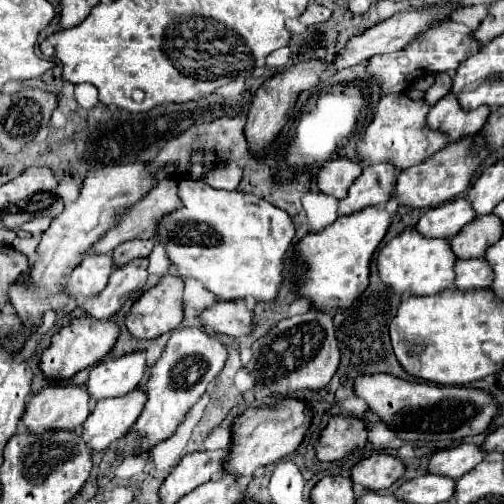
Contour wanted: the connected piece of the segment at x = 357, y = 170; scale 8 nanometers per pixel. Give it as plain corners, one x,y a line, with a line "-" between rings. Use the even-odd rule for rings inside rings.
333,158
333,160
327,160
319,170
317,186
321,192
341,200
347,196
349,186
355,182
359,174
361,174
361,166
355,160

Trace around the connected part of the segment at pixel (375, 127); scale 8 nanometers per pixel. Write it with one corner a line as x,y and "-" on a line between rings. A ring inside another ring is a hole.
385,94
375,110
373,122
365,130
363,138
357,142
357,154
369,164
391,162
399,170
421,164
441,148
449,144
449,136
427,126
429,104
425,100
413,100
407,94

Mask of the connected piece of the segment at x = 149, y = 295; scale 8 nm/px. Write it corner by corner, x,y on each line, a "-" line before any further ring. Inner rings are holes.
165,274
157,286
143,292
127,314
127,328
135,338
157,338
177,330
183,320
183,280

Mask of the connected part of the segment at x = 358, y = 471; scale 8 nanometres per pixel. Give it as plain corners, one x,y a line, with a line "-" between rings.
373,454
355,464
351,470
351,480
367,490
387,490
405,474
405,470
405,464
397,456

